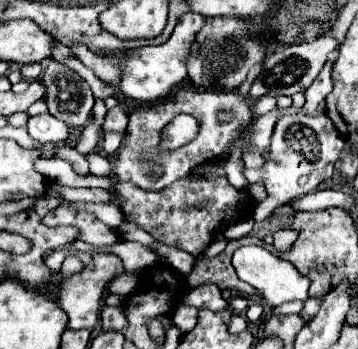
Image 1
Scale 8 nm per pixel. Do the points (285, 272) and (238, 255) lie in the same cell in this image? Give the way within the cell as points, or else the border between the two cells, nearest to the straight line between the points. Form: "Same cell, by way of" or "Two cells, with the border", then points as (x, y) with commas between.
Same cell, by way of (262, 258)

